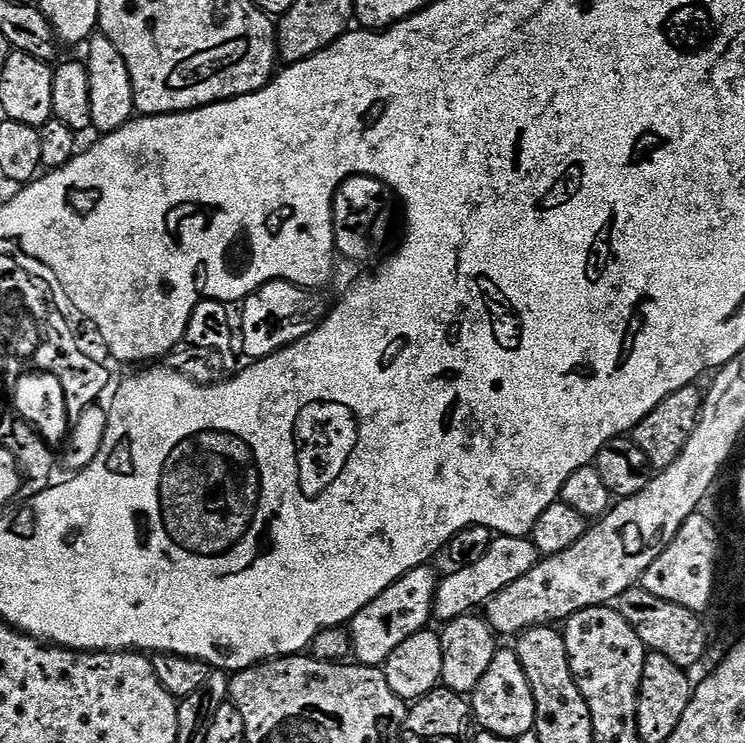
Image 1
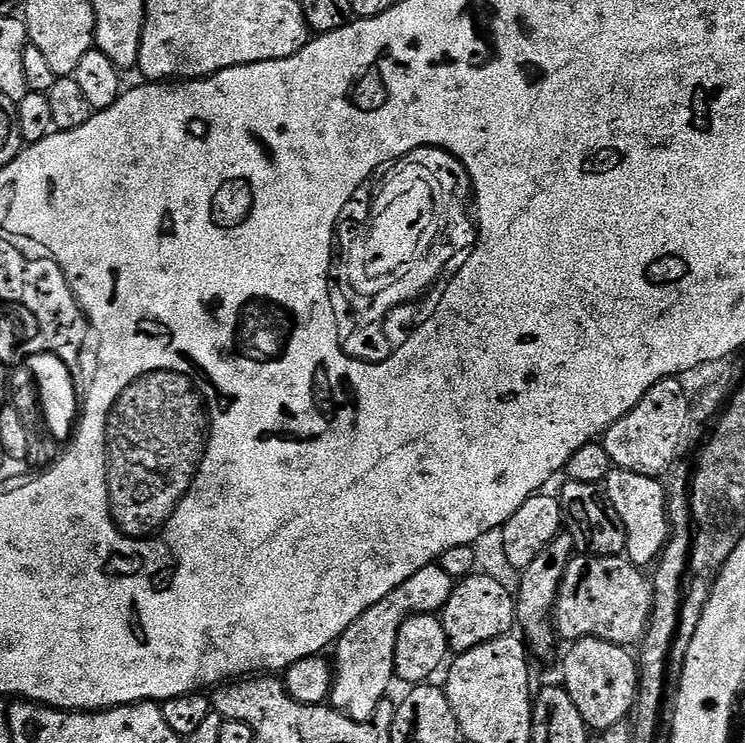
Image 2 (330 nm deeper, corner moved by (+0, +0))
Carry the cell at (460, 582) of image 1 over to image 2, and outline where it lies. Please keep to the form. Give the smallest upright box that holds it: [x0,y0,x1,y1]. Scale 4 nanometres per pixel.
[330,563,454,722]

